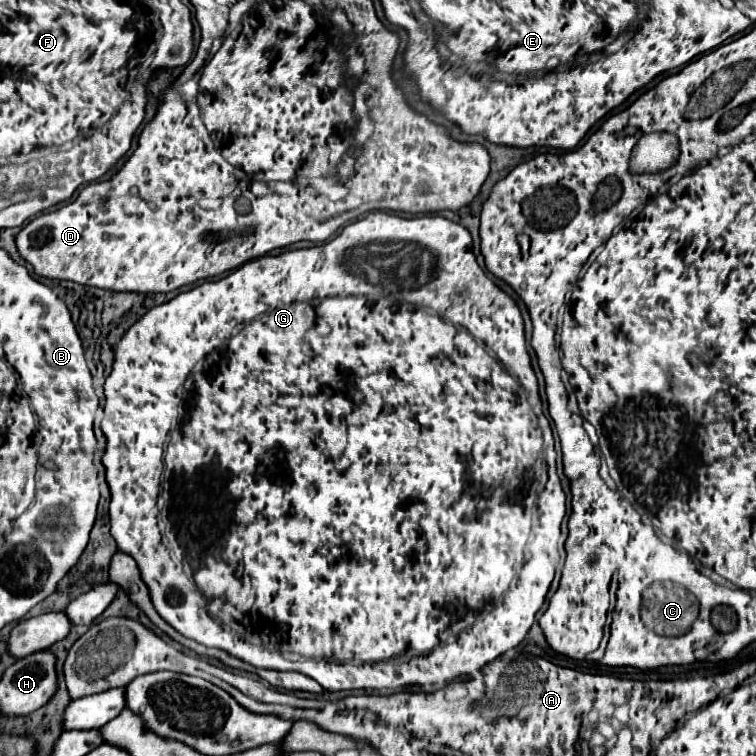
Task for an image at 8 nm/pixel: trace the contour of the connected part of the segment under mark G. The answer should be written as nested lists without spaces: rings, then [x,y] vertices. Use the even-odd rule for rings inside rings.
[[[370,212],[368,216],[352,222],[350,226],[346,226],[338,236],[334,236],[328,244],[324,246],[312,246],[312,248],[296,248],[296,250],[286,250],[278,256],[264,256],[264,258],[256,258],[256,260],[250,260],[246,262],[244,266],[240,266],[238,270],[234,270],[232,274],[220,278],[220,280],[214,280],[214,282],[204,282],[188,292],[182,292],[178,294],[176,298],[172,298],[170,302],[166,304],[160,304],[160,306],[154,306],[148,314],[144,314],[120,340],[118,348],[116,348],[116,358],[114,358],[114,370],[112,374],[106,378],[106,384],[104,384],[104,394],[106,394],[106,406],[104,406],[104,420],[102,420],[102,432],[106,434],[108,438],[108,446],[106,446],[106,454],[102,456],[102,462],[106,466],[106,482],[110,486],[110,526],[112,526],[112,536],[118,544],[118,550],[130,554],[136,562],[138,562],[138,568],[142,572],[142,580],[146,582],[148,590],[150,590],[150,598],[154,602],[154,608],[158,610],[158,614],[168,622],[172,624],[178,632],[182,632],[184,636],[200,642],[200,644],[206,644],[206,646],[212,646],[212,648],[220,648],[220,650],[226,650],[230,652],[232,656],[256,666],[256,668],[268,668],[268,670],[286,670],[286,672],[300,672],[300,674],[306,674],[310,678],[314,678],[324,690],[362,690],[362,688],[370,688],[370,690],[396,690],[400,686],[408,686],[408,684],[420,684],[420,686],[426,686],[426,684],[434,684],[434,686],[446,686],[450,682],[459,680],[470,680],[480,673],[480,669],[484,664],[488,664],[490,660],[498,658],[518,646],[526,632],[530,630],[532,622],[534,622],[534,616],[536,612],[542,608],[544,600],[546,600],[546,594],[548,594],[548,588],[550,588],[550,582],[554,580],[554,570],[556,570],[556,554],[558,554],[558,538],[560,538],[560,522],[564,518],[564,502],[566,502],[566,494],[562,490],[562,482],[556,474],[556,451],[554,447],[554,438],[552,430],[550,430],[550,423],[543,413],[543,405],[538,394],[538,380],[536,380],[536,374],[532,370],[532,364],[530,364],[530,356],[528,356],[528,350],[526,350],[526,338],[524,338],[524,320],[520,316],[520,308],[518,304],[504,292],[500,290],[490,278],[488,274],[478,266],[476,262],[476,256],[472,254],[472,238],[470,238],[470,232],[458,224],[458,222],[452,222],[448,218],[442,218],[442,216],[420,216],[420,218],[400,218],[396,214],[388,214],[388,212]],[[426,308],[430,308],[428,312],[430,314],[436,314],[436,316],[418,316],[418,312],[426,312]],[[166,458],[174,458],[174,468],[170,468],[170,464],[166,464]],[[158,484],[160,484],[160,496],[162,496],[162,502],[164,508],[158,510],[156,506],[156,498],[158,498]],[[164,510],[164,516],[170,518],[172,522],[172,528],[174,528],[174,536],[180,544],[180,550],[182,550],[182,542],[184,542],[184,550],[182,550],[182,566],[176,568],[176,564],[172,562],[170,558],[170,552],[164,548],[162,540],[160,540],[160,530],[158,530],[158,516],[160,512]],[[486,520],[494,520],[492,524],[492,530],[484,530],[484,522]],[[240,538],[246,538],[248,542],[244,542],[246,548],[238,548],[236,550],[236,542],[240,542]],[[514,576],[518,578],[518,584],[514,588],[510,588]]]

